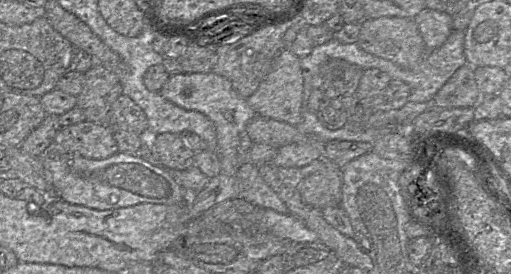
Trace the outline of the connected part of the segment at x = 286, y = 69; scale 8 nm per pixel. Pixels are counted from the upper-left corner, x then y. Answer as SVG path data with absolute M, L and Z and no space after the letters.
M283 49L275 58L273 66L257 90L246 100L257 116L286 122L293 126L302 121L304 79L300 58L288 49Z

